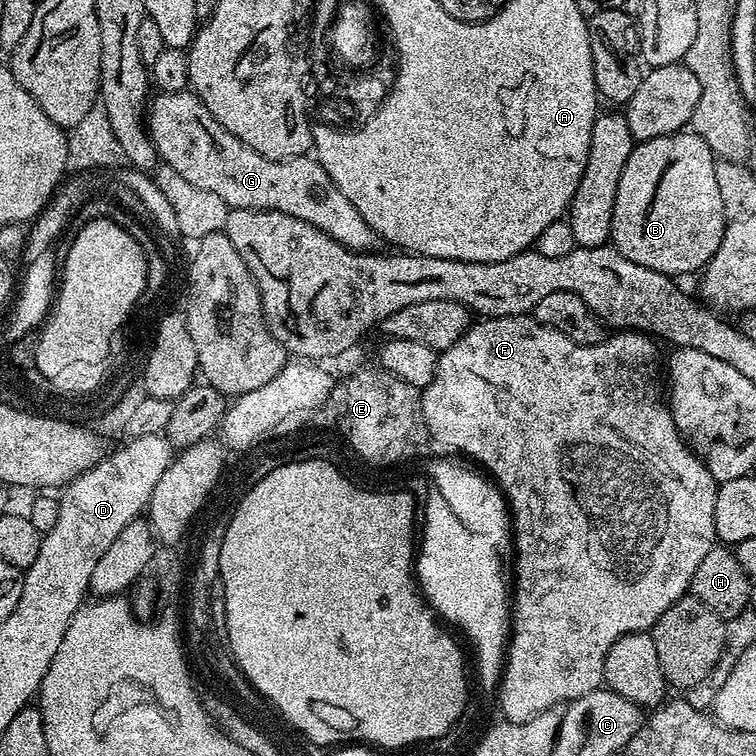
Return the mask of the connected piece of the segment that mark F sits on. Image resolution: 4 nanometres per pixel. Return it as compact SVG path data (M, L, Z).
M528 314L522 316L494 316L484 318L479 322L473 323L468 331L465 332L464 336L458 338L458 342L454 342L454 346L450 346L446 351L439 353L434 378L419 393L421 412L424 415L425 426L431 439L436 444L440 443L442 447L449 448L452 451L449 453L459 454L461 457L467 458L469 461L479 465L491 479L495 480L501 492L504 494L504 499L508 501L514 529L516 584L514 580L514 603L511 605L511 639L507 644L506 663L499 683L504 687L504 707L502 708L507 711L509 719L514 724L526 722L530 718L534 718L551 708L564 706L569 701L582 698L583 695L590 694L591 691L601 687L604 684L604 663L606 662L606 654L610 650L610 646L618 638L622 638L631 632L647 632L651 630L658 622L658 618L662 618L662 614L666 614L666 610L670 610L670 606L674 606L674 602L678 602L691 589L694 570L698 570L698 565L702 562L702 558L706 558L706 554L710 554L710 550L717 543L716 531L714 530L714 502L716 501L718 481L712 477L710 470L706 470L706 466L702 461L692 453L691 448L684 443L684 439L678 434L678 430L674 426L672 409L666 403L665 393L662 391L662 388L660 392L659 386L656 385L655 343L657 344L657 341L651 335L643 332L620 330L615 334L609 335L605 340L597 344L579 344L570 338L566 338L566 334L562 334L550 326L542 326Z

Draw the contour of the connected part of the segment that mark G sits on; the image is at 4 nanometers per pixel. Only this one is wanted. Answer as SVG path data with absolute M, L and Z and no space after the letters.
M191 90L160 94L151 101L146 112L148 135L151 136L156 155L169 164L190 186L218 194L229 209L261 208L267 212L290 214L302 218L318 230L330 234L351 252L375 253L381 247L380 235L354 210L354 202L334 186L330 174L311 155L271 160L243 144Z

